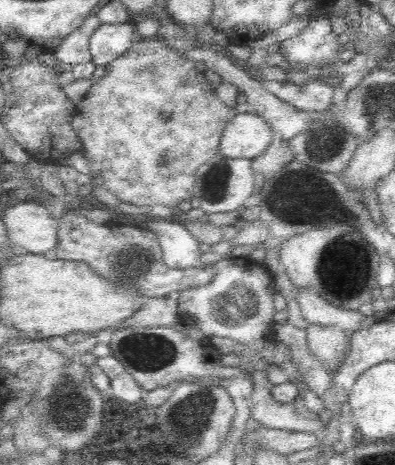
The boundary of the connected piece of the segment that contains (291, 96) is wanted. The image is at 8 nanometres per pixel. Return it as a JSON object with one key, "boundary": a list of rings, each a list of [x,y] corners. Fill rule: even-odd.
{"boundary":[[[263,81],[263,87],[300,110],[325,111],[332,103],[334,81],[311,81],[305,85],[295,85],[289,81]]]}

